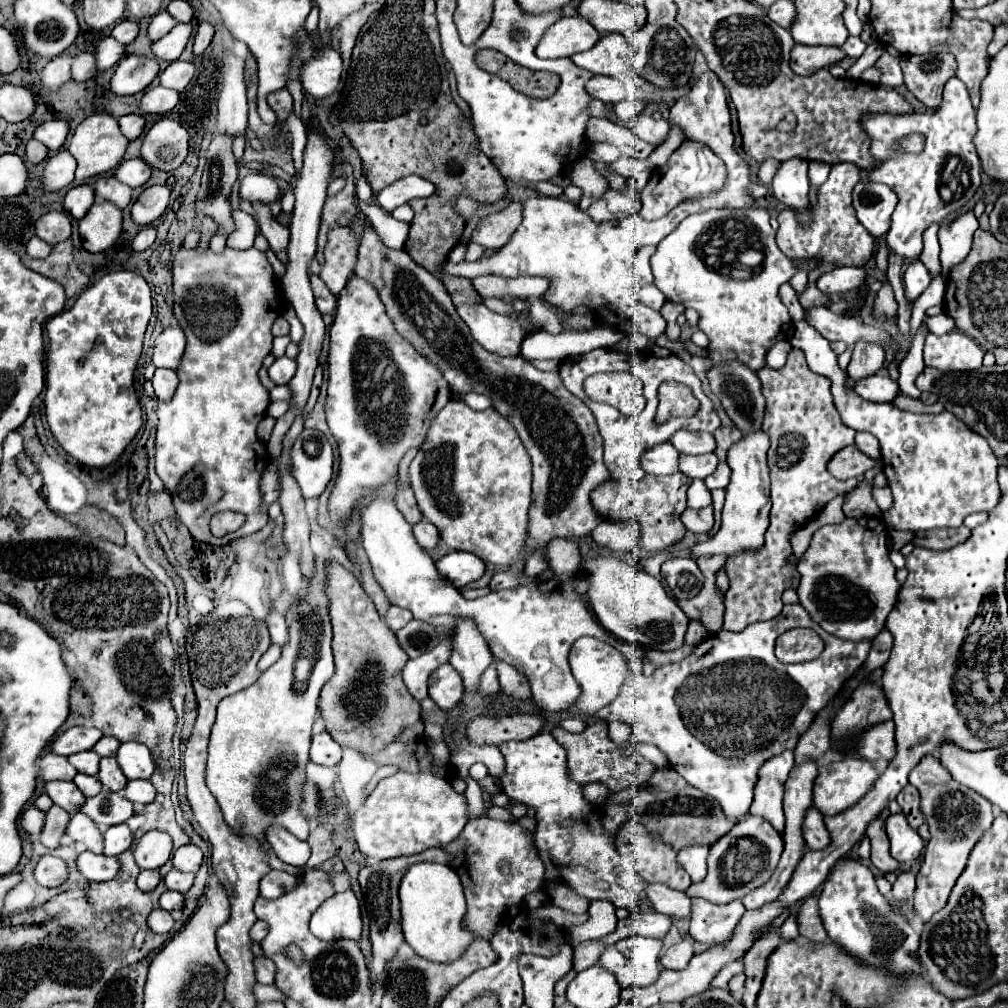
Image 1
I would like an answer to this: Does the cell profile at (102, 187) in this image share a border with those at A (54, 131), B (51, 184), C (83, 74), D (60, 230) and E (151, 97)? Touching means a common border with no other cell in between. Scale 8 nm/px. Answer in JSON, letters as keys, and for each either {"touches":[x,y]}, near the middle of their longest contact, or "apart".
{"A":"apart","B":"apart","C":"apart","D":"apart","E":"apart"}

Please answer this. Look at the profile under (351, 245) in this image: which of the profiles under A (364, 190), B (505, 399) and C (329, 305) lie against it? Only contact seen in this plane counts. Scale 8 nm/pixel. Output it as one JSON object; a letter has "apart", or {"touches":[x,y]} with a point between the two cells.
{"A":"apart","B":{"touches":[357,255]},"C":{"touches":[327,286]}}

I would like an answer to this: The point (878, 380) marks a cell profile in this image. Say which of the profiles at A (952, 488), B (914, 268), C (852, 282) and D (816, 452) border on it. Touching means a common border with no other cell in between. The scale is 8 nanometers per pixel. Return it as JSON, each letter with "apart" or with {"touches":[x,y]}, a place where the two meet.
{"A":{"touches":[866,398]},"B":"apart","C":"apart","D":"apart"}

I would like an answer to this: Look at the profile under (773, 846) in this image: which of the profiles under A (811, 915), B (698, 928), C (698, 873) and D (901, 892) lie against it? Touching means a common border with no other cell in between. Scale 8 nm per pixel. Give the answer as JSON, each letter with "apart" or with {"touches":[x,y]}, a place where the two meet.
{"A":"apart","B":{"touches":[715,902]},"C":{"touches":[707,868]},"D":"apart"}

